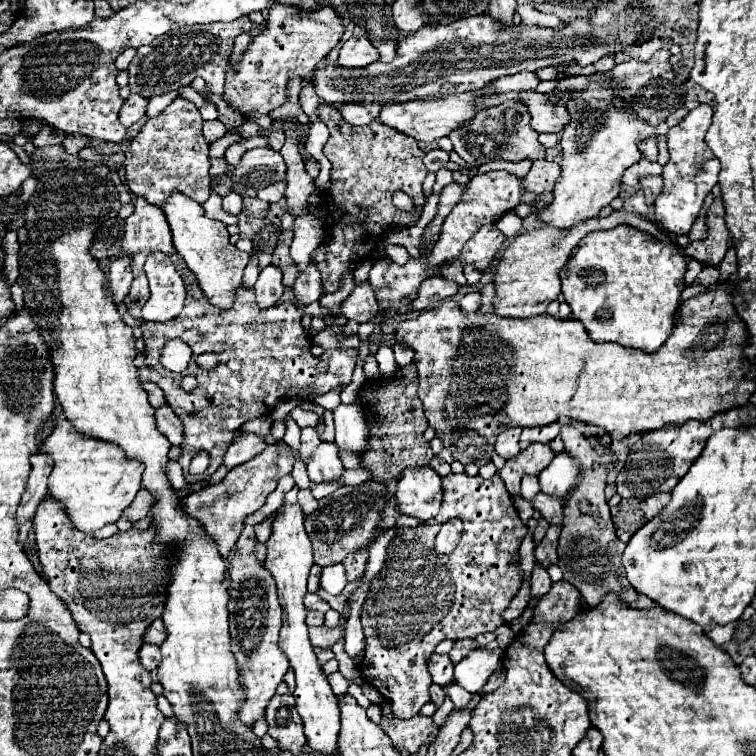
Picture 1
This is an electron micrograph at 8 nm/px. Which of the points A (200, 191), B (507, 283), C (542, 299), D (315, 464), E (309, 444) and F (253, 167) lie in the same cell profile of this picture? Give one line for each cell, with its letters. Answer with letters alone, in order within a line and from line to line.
A
B C
D
E
F

